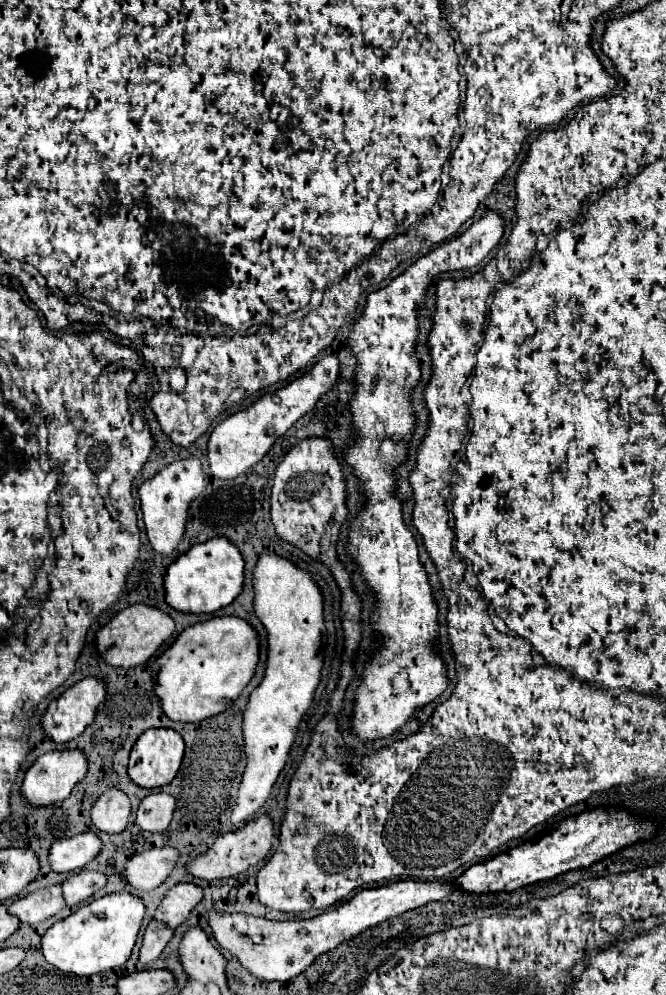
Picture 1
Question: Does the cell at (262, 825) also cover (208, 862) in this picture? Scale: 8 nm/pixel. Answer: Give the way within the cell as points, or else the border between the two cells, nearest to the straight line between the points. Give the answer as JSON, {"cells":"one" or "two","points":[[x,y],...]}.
{"cells":"one","points":[[234,842],[221,853]]}

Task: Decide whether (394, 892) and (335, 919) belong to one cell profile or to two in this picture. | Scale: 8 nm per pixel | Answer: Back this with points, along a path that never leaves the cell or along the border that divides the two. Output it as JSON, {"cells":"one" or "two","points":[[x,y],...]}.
{"cells":"one","points":[[369,908]]}

